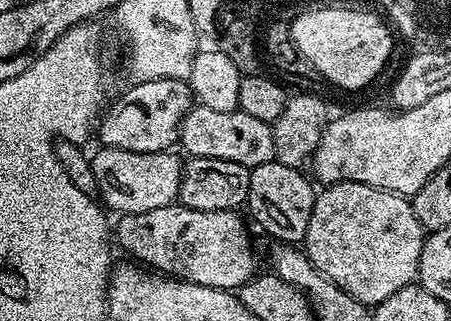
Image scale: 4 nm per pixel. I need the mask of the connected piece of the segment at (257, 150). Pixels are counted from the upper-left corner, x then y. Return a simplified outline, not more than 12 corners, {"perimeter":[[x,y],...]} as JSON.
{"perimeter":[[193,106],[178,131],[187,156],[255,167],[274,159],[273,126]]}

